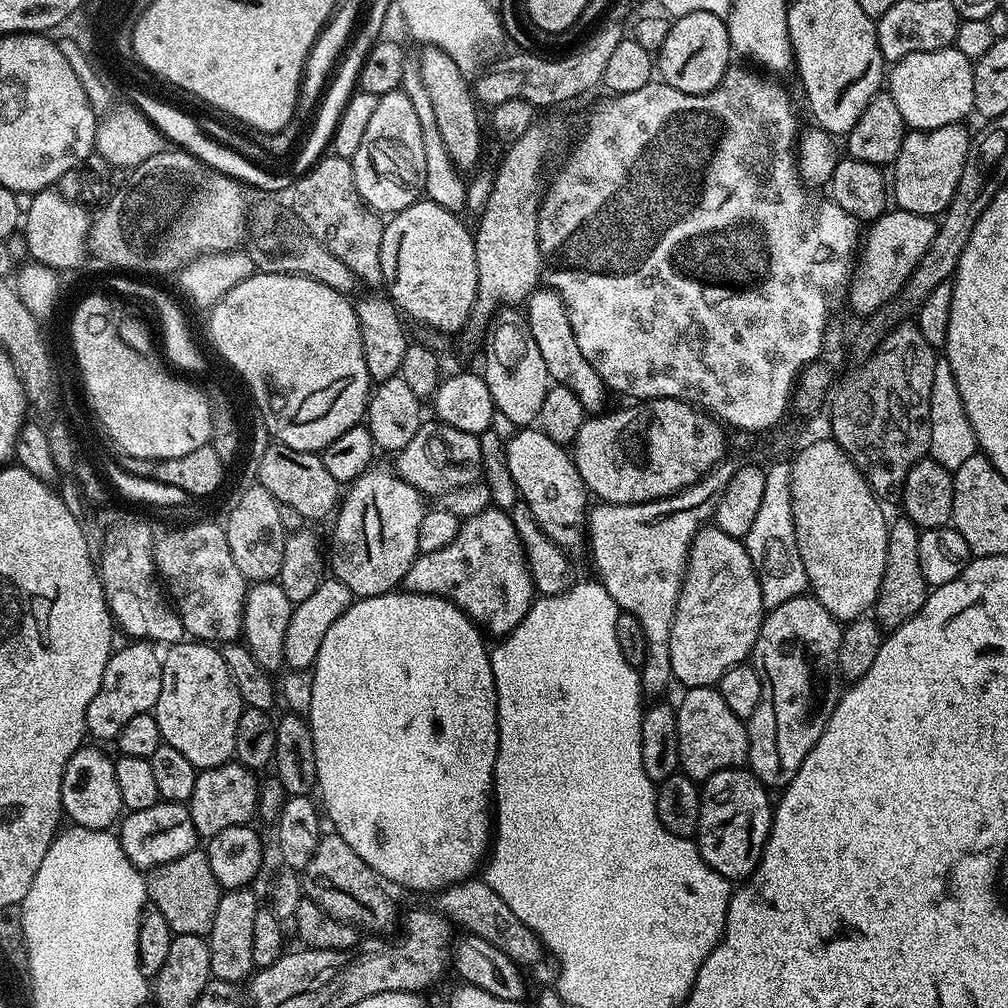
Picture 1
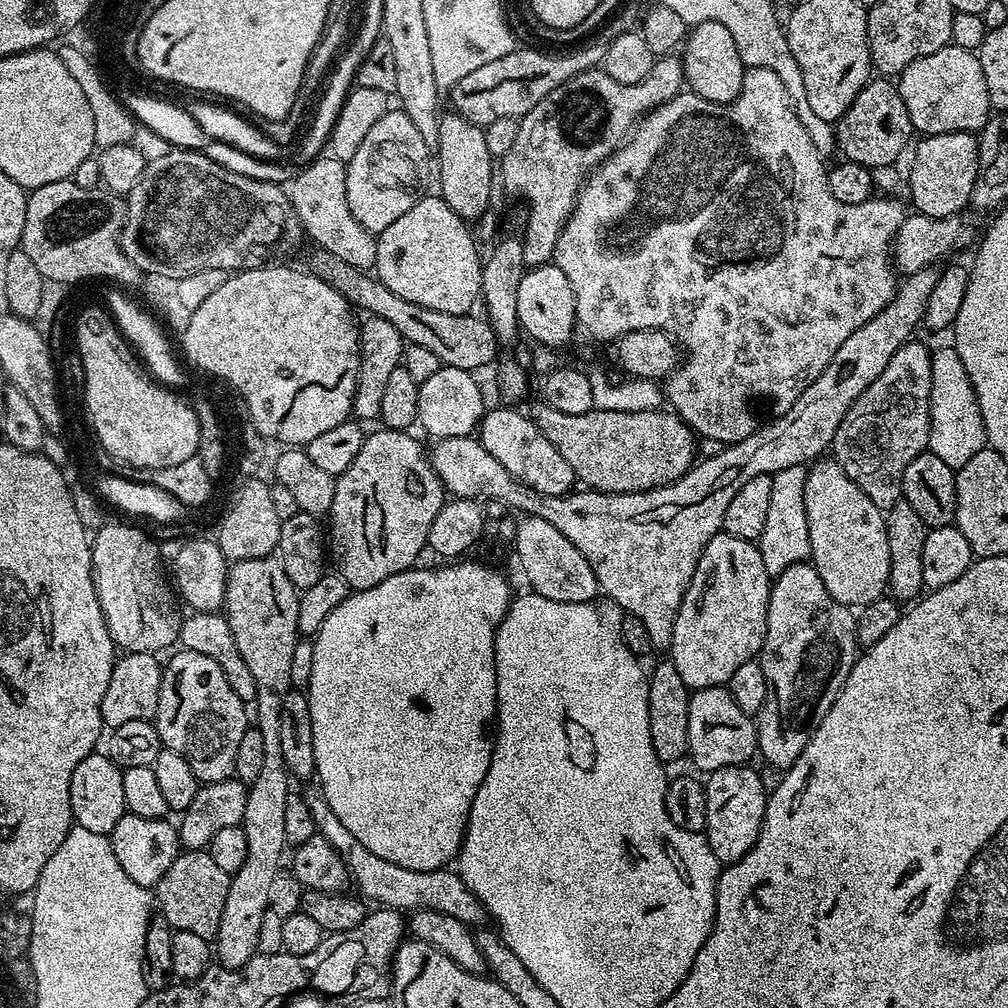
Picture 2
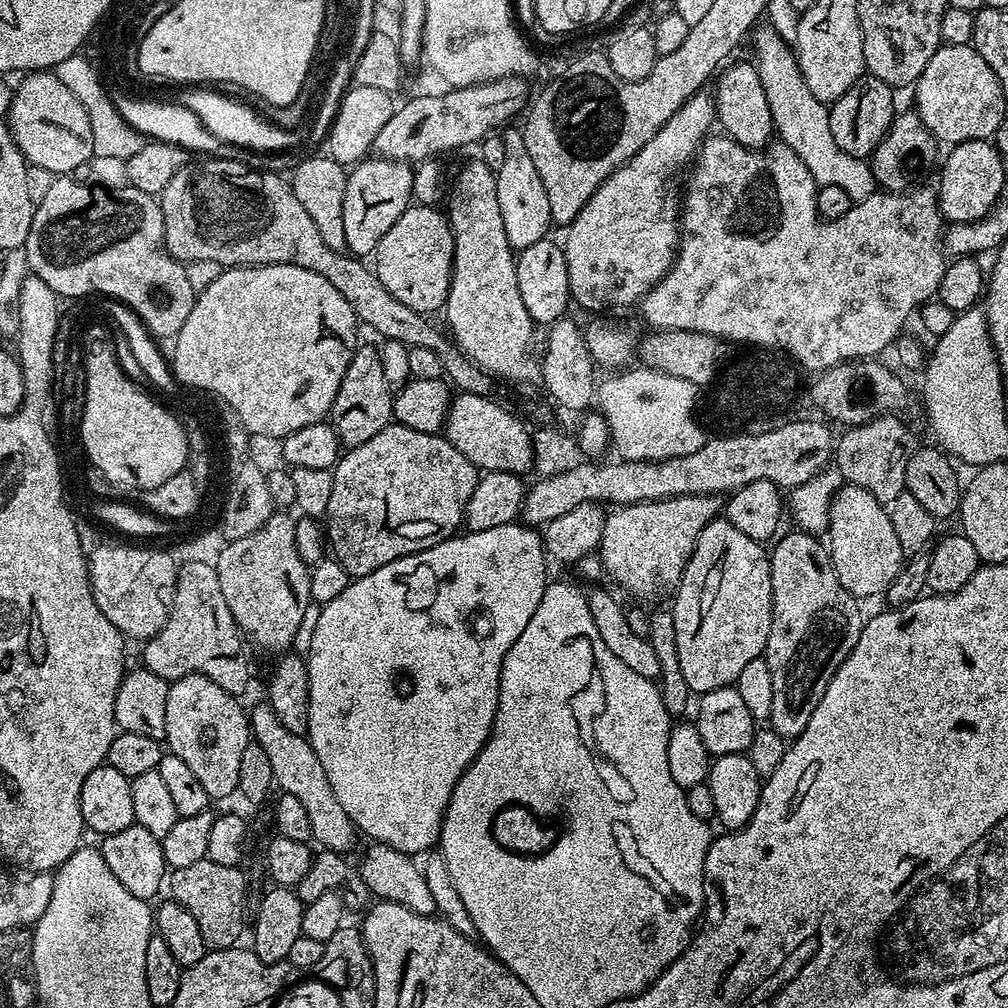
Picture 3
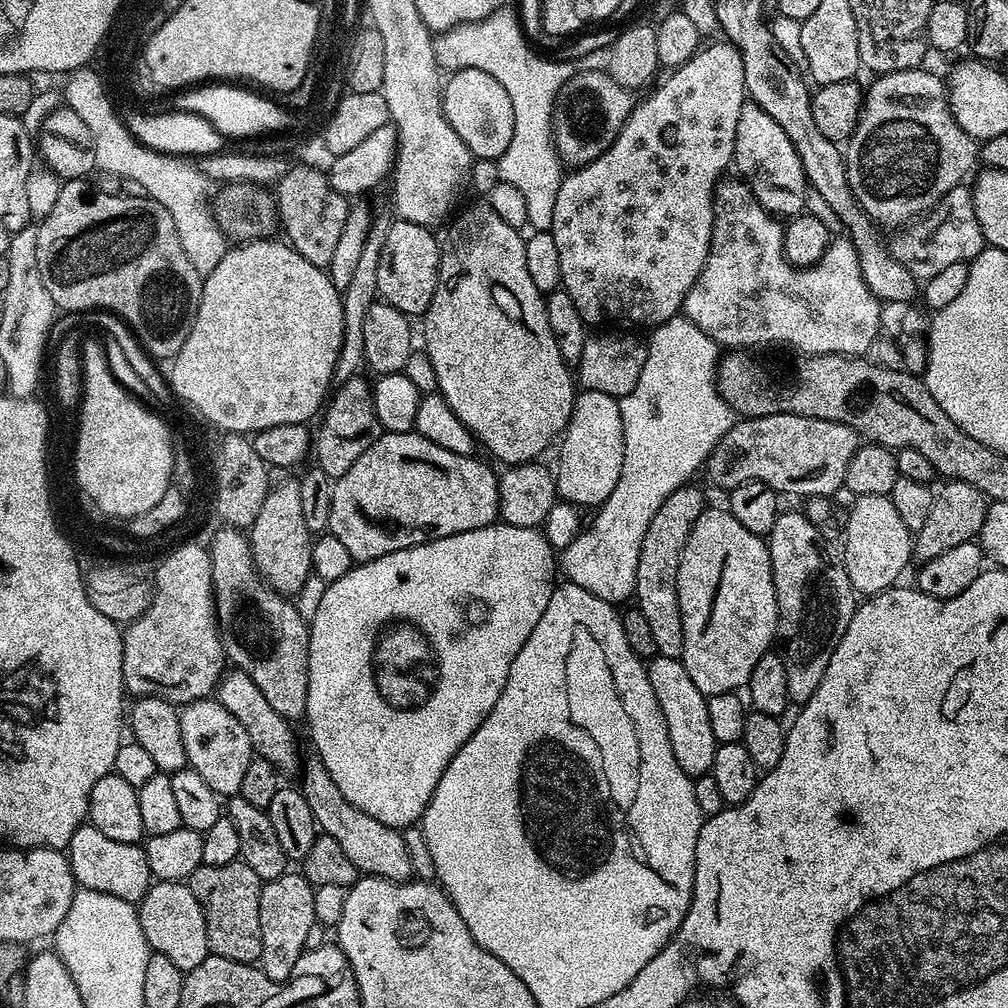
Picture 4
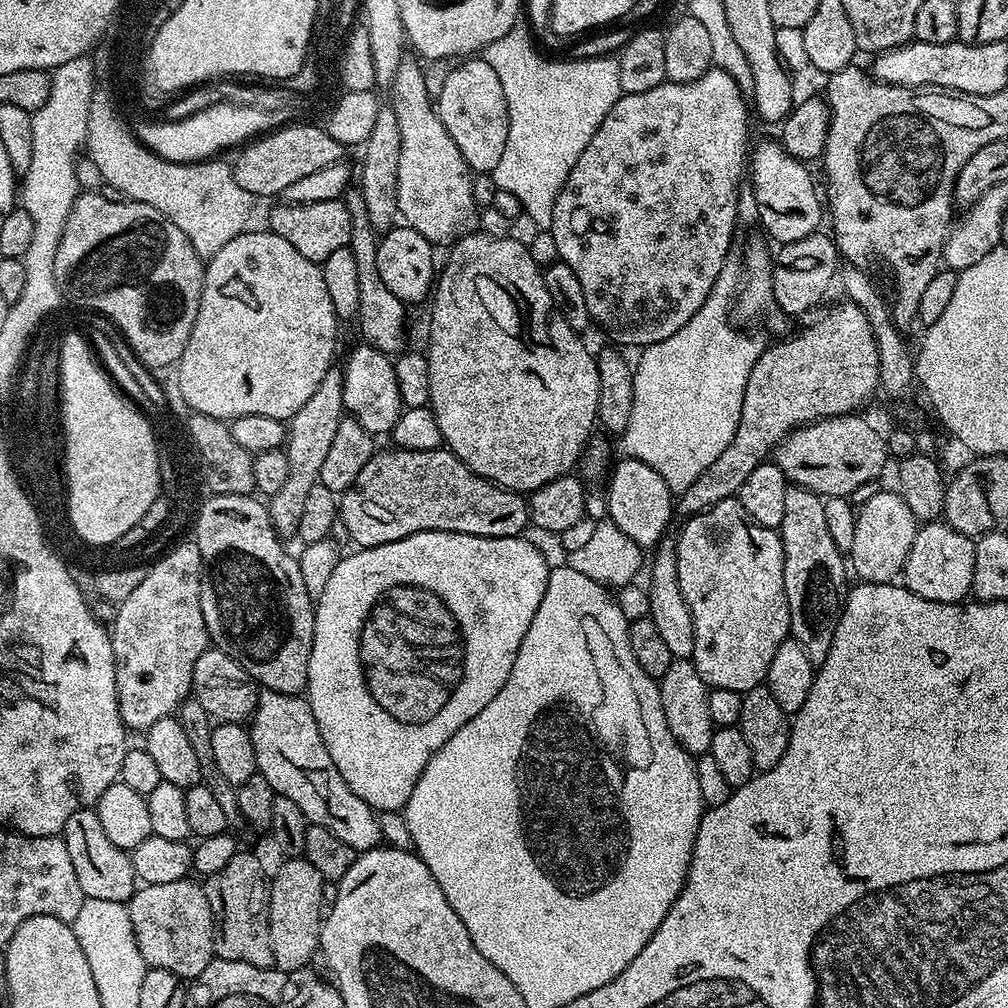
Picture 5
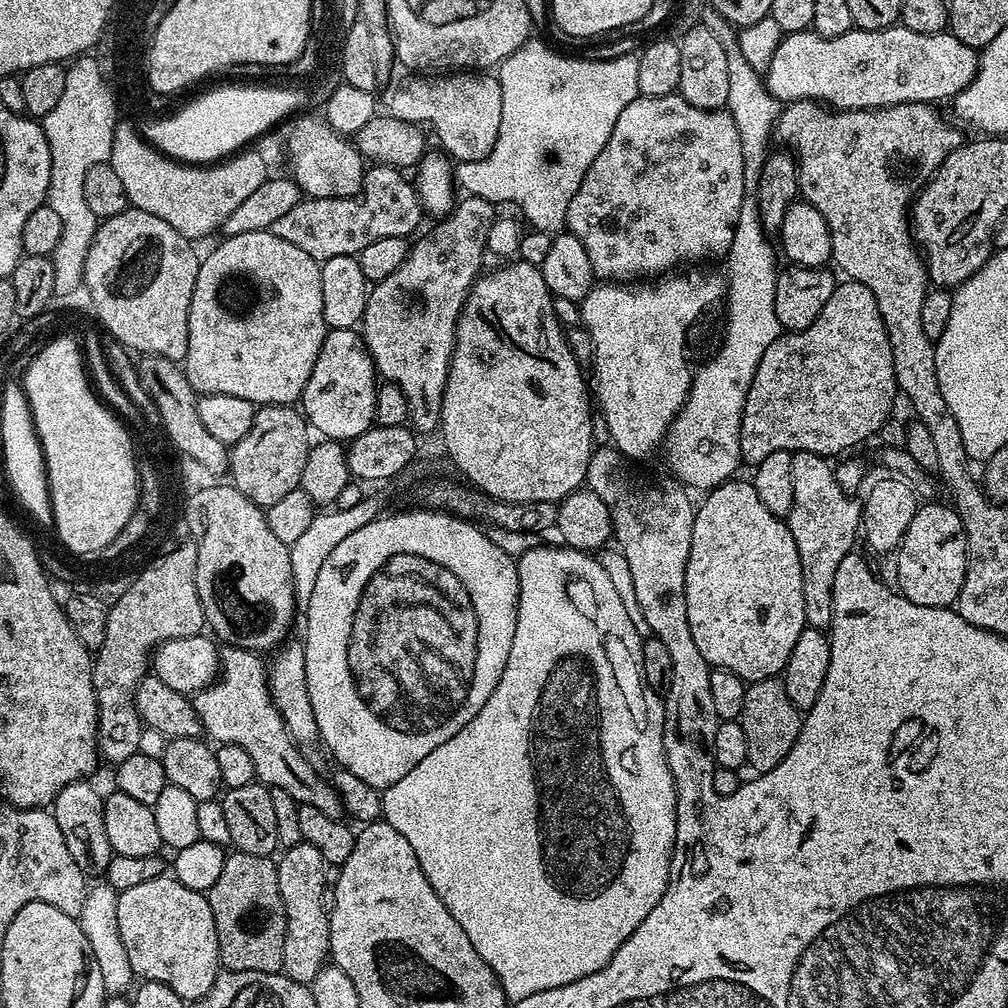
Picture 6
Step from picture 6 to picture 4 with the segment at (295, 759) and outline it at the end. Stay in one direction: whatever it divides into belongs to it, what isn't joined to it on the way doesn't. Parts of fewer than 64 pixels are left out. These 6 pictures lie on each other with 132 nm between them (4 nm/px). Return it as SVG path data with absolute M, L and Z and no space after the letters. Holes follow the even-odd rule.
M318 758L311 759L303 761L304 781L299 781L298 787L304 793L306 802L310 802L310 810L314 810L319 831L334 838L334 842L342 846L346 858L354 862L357 873L384 876L388 880L401 882L409 879L413 871L410 854L406 854L403 831L378 822L378 818L370 818L370 814L362 814L358 806L350 806L350 802L342 798L342 790L338 790L338 786L330 778L324 763Z

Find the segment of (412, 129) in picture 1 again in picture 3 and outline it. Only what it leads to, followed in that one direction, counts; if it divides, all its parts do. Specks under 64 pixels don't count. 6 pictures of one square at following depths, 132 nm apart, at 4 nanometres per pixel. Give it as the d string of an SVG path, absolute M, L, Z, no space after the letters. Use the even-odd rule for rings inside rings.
M365 158L348 172L346 194L342 198L342 227L346 230L346 249L351 255L368 258L373 255L382 242L382 234L402 218L402 214L413 203L412 178L414 168L403 160L386 160L383 158Z

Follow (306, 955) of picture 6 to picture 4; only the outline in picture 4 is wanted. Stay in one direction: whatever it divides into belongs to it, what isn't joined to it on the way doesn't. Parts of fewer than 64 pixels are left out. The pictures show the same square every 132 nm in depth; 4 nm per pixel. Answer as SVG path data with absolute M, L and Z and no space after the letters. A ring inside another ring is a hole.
M286 870L278 878L265 880L260 885L258 918L262 921L262 954L260 971L274 982L282 983L292 976L298 958L305 955L308 935L316 924L317 889L299 871Z

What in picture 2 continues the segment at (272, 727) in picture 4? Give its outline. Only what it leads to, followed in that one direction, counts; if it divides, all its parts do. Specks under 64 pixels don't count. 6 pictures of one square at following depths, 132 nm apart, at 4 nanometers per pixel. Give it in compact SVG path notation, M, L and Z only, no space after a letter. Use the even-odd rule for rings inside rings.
M315 794L307 797L310 806L310 816L314 818L314 826L317 833L334 846L334 850L342 858L342 862L348 868L351 881L360 887L359 895L365 901L373 900L373 905L381 908L394 908L401 914L417 912L419 908L436 910L442 914L450 914L450 918L458 918L458 922L469 926L480 926L486 920L484 907L468 888L468 883L461 878L459 871L439 868L433 872L419 872L418 870L406 870L406 866L394 866L394 862L386 862L386 858L378 858L378 854L370 854L346 826L334 814L334 810L328 808L323 795Z

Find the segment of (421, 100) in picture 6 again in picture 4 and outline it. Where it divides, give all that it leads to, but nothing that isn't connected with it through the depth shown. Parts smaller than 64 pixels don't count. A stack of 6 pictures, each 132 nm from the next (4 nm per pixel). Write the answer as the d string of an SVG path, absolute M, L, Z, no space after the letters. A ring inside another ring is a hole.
M467 68L451 73L443 85L442 99L445 118L450 126L459 130L473 157L498 158L510 146L510 138L517 135L510 94L506 94L502 82L498 82L498 78L490 78L486 70Z

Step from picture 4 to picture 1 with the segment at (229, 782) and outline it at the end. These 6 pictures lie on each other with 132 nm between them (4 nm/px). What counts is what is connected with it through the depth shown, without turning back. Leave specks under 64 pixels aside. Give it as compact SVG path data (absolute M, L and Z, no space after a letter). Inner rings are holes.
M181 642L171 645L163 653L162 690L154 709L160 738L163 743L174 746L174 750L178 750L198 770L222 766L235 757L238 718L245 707L228 663L224 661L224 652L219 647L205 642Z

